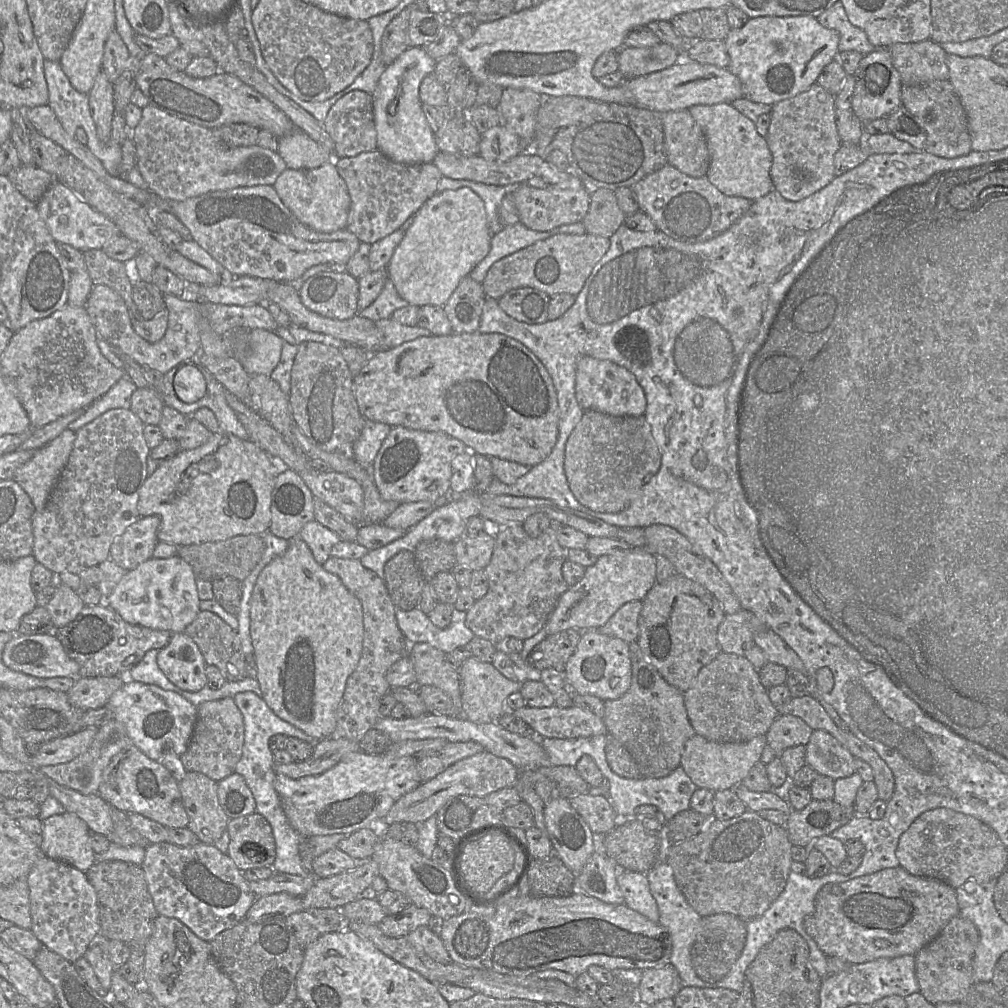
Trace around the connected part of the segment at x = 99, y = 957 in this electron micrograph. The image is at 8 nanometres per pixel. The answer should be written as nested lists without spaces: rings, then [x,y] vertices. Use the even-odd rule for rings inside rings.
[[[101,933],[95,935],[88,945],[84,956],[91,964],[105,993],[110,993],[111,978],[116,969],[109,955],[109,939]]]

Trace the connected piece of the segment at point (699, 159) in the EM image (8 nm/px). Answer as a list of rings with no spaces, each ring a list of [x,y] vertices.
[[[688,110],[661,114],[668,164],[694,177],[706,176],[709,151],[704,133]]]

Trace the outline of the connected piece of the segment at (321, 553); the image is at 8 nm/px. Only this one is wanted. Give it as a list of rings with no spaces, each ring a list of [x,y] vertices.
[[[316,520],[306,523],[298,537],[309,546],[316,562],[320,565],[330,558],[332,547],[341,541],[334,531]]]

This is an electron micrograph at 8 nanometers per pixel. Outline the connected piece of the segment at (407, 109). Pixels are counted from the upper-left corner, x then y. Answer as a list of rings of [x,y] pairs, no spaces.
[[[409,47],[387,66],[372,94],[377,149],[394,162],[432,163],[439,152],[419,95],[422,80],[434,72],[436,64],[437,60],[430,57],[423,47]]]

